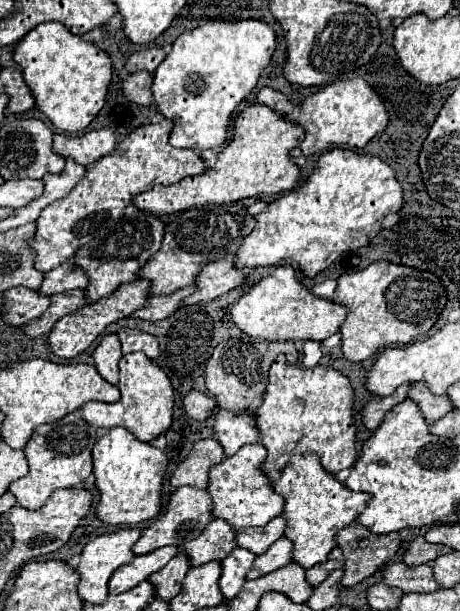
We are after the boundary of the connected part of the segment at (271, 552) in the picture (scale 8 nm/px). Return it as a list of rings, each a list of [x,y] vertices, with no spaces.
[[[284,537],[274,541],[268,551],[264,551],[262,555],[258,555],[254,559],[254,565],[252,569],[248,571],[248,579],[256,579],[256,577],[262,577],[266,573],[270,573],[272,569],[280,569],[282,565],[288,565],[290,563],[290,541],[286,541]]]

